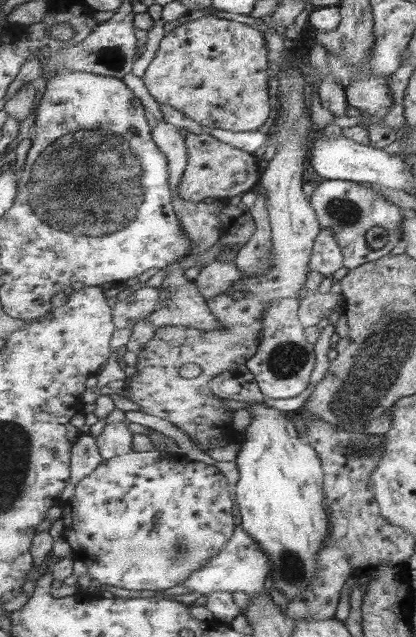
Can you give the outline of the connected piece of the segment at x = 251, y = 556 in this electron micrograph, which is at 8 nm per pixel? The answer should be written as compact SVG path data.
M240 525L235 526L234 535L226 547L203 568L193 571L183 582L182 586L193 593L208 595L211 592L245 592L250 596L257 596L268 589L270 572L272 571L268 554L262 546Z

